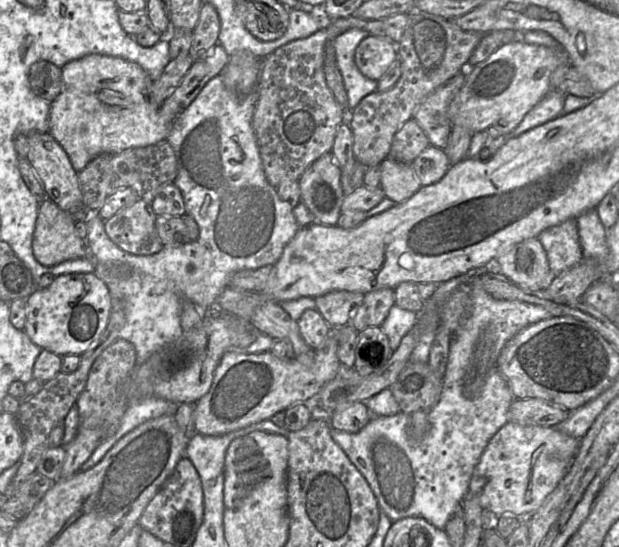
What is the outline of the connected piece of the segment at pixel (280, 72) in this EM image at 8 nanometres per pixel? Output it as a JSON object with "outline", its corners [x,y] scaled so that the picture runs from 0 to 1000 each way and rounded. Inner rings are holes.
{"outline":[[[565,29],[538,37],[527,51],[514,55],[499,68],[473,73],[423,108],[415,154],[418,177],[409,208],[409,236],[428,322],[446,344],[460,329],[483,329],[509,293],[536,276],[544,236],[562,212],[528,157],[523,135],[525,88],[546,64],[569,51],[590,55],[598,64],[627,69],[619,35],[588,37]]]}

